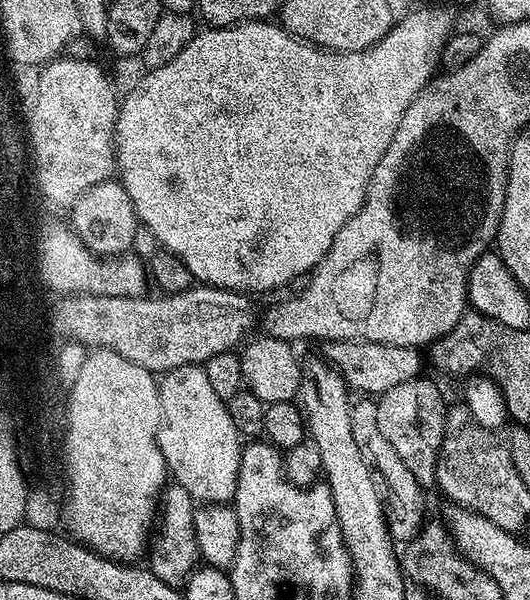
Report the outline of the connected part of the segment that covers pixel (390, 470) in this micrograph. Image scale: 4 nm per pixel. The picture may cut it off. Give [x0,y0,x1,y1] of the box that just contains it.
[350,397,426,545]

